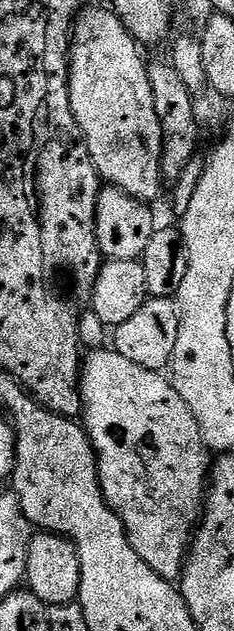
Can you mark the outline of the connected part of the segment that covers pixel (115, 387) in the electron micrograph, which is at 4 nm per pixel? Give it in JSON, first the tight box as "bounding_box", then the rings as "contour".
{"bounding_box":[80,348,210,583],"contour":[[[115,348],[91,351],[83,359],[80,368],[80,401],[82,403],[82,425],[89,441],[92,442],[92,449],[95,451],[96,472],[100,482],[100,491],[106,504],[115,512],[118,520],[122,520],[134,552],[138,552],[138,556],[142,556],[142,560],[146,560],[146,564],[150,564],[150,568],[154,572],[158,572],[160,578],[175,583],[179,579],[180,573],[184,571],[184,560],[188,556],[190,543],[194,538],[194,527],[202,514],[202,503],[206,498],[206,483],[210,473],[209,451],[206,449],[205,440],[200,435],[200,429],[190,408],[184,403],[182,396],[178,396],[171,381],[163,373],[142,368],[138,364],[134,364],[134,360],[126,360],[126,356],[122,356]]]}

